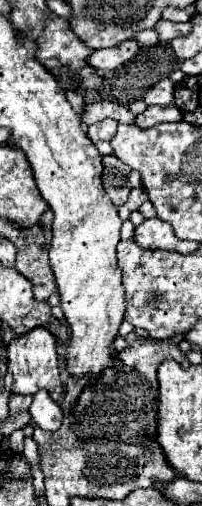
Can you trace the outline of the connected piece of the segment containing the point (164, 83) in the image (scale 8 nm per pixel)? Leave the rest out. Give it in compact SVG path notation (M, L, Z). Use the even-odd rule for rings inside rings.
M171 78L159 80L151 90L145 94L145 104L173 104L173 86L175 82Z

